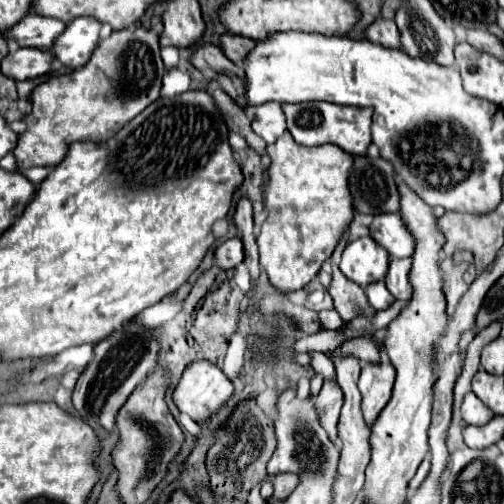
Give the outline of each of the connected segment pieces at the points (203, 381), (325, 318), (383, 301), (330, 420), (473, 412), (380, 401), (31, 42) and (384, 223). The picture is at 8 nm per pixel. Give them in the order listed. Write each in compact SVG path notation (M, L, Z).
M199 360L193 362L185 372L181 382L175 388L173 400L177 408L191 416L197 424L207 422L211 414L233 396L233 384L227 376L211 362Z
M335 309L320 311L318 316L322 325L328 330L335 330L335 328L340 328L343 324L341 317Z
M383 280L369 284L369 286L365 288L365 294L367 294L367 298L369 298L369 304L371 304L375 310L387 310L387 308L395 302Z
M325 382L319 396L315 398L317 416L321 420L321 426L329 432L329 440L337 442L337 420L339 410L343 406L343 392L337 386L337 382Z
M469 392L465 396L463 406L461 406L461 414L463 414L463 420L467 424L473 424L473 426L483 426L495 416L473 392Z
M383 360L379 364L363 364L359 378L359 392L363 396L361 408L367 426L371 426L373 420L377 420L381 408L385 408L387 400L391 398L393 382L395 382L395 368L389 360Z
M39 14L25 16L17 26L7 32L7 40L19 42L19 46L35 46L49 50L49 44L65 30L65 24L55 18L45 18Z
M377 214L371 224L371 238L381 244L391 258L409 258L415 248L413 234L405 228L401 214Z

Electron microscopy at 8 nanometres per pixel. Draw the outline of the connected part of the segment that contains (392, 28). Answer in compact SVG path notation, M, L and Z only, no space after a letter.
M377 18L369 28L367 28L367 38L375 44L381 44L385 48L401 48L399 42L399 30L393 20Z

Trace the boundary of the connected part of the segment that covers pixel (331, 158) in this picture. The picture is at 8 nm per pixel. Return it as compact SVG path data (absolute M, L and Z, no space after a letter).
M289 132L267 146L267 156L271 158L271 182L265 194L269 216L261 224L257 238L259 258L271 284L283 294L289 294L301 290L319 274L321 264L331 258L353 220L355 208L349 192L353 156L333 144L317 148L299 146Z

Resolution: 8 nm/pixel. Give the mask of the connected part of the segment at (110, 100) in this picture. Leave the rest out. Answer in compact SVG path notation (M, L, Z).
M143 26L125 28L125 30L113 32L109 38L101 40L101 44L93 52L91 60L83 68L79 68L71 74L53 76L45 84L41 84L33 90L33 94L31 94L33 110L31 110L31 114L27 114L23 118L27 124L27 130L19 136L17 146L13 150L19 170L27 170L33 166L57 166L65 158L69 146L77 140L105 142L105 140L113 138L129 120L133 120L151 102L155 102L159 98L163 74L165 74L165 66L161 60L159 34L155 34L153 30L147 30Z

